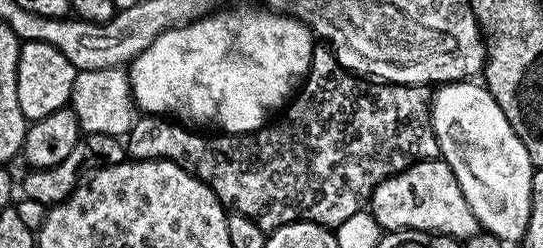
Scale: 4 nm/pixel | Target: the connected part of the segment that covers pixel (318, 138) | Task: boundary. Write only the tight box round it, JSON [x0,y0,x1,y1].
[124,46,439,232]

